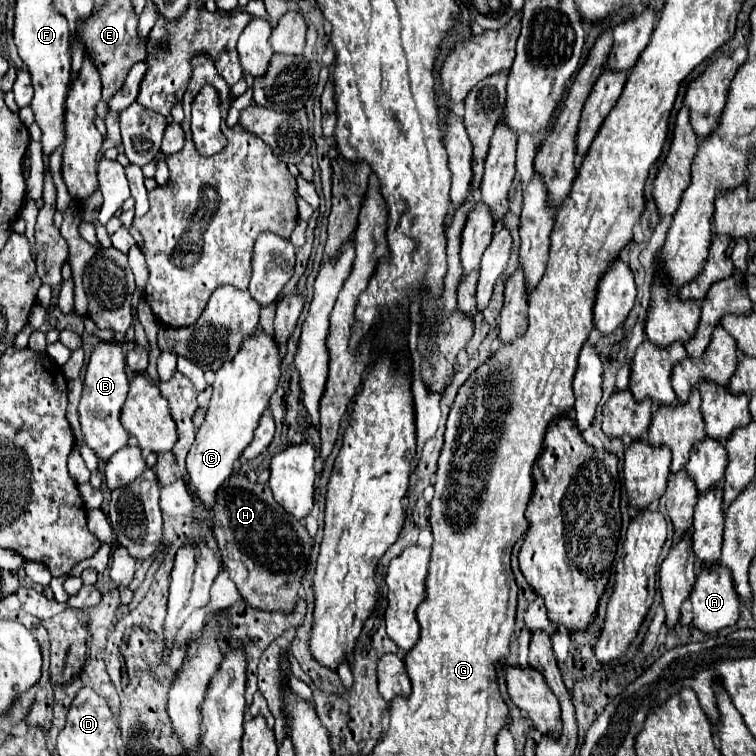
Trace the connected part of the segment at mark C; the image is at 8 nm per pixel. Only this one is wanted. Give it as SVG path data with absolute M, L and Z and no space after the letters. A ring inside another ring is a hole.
M266 332L252 334L246 344L238 350L232 362L222 364L216 372L216 382L212 384L212 400L206 412L204 424L196 432L196 440L186 456L188 486L194 488L190 520L194 524L204 524L206 516L214 508L218 488L232 476L234 462L242 456L246 446L254 436L254 428L262 412L268 408L268 400L274 394L280 378L280 350L274 344L272 336Z

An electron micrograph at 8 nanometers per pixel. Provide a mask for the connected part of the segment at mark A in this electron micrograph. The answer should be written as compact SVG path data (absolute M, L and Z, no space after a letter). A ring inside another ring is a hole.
M714 568L714 572L700 572L690 594L694 628L714 634L726 626L734 626L740 618L740 600L732 584L728 568Z

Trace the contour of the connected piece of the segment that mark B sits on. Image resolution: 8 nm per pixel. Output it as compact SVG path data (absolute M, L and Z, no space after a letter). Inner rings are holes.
M100 342L86 366L84 376L84 392L80 398L80 424L84 442L96 452L100 460L108 460L116 450L126 446L128 434L120 424L120 408L128 394L128 378L126 378L126 354L132 350L132 344L116 344L116 342Z

